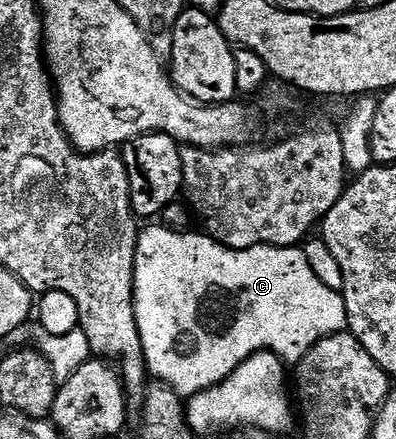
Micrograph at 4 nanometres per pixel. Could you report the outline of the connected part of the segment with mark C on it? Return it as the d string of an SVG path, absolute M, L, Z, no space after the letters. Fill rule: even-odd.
M146 225L138 232L138 244L136 245L136 261L134 262L134 312L136 313L136 325L140 329L140 341L142 342L142 348L146 354L146 370L155 380L161 383L166 383L183 399L188 401L196 393L200 393L208 387L213 387L216 383L222 383L228 376L241 365L245 359L252 357L258 351L270 351L274 355L278 355L282 362L287 365L297 365L307 353L311 351L313 347L324 337L329 335L340 335L347 330L346 325L346 302L342 300L341 291L333 291L328 289L328 285L324 285L324 281L320 281L320 277L316 277L316 273L312 273L312 265L308 265L308 257L305 250L301 246L297 247L249 247L243 251L234 251L230 247L226 247L223 243L218 243L216 240L210 238L205 233L199 233L197 235L194 229L175 229L173 227L167 227L165 225L157 225L158 227L150 227L154 225Z

